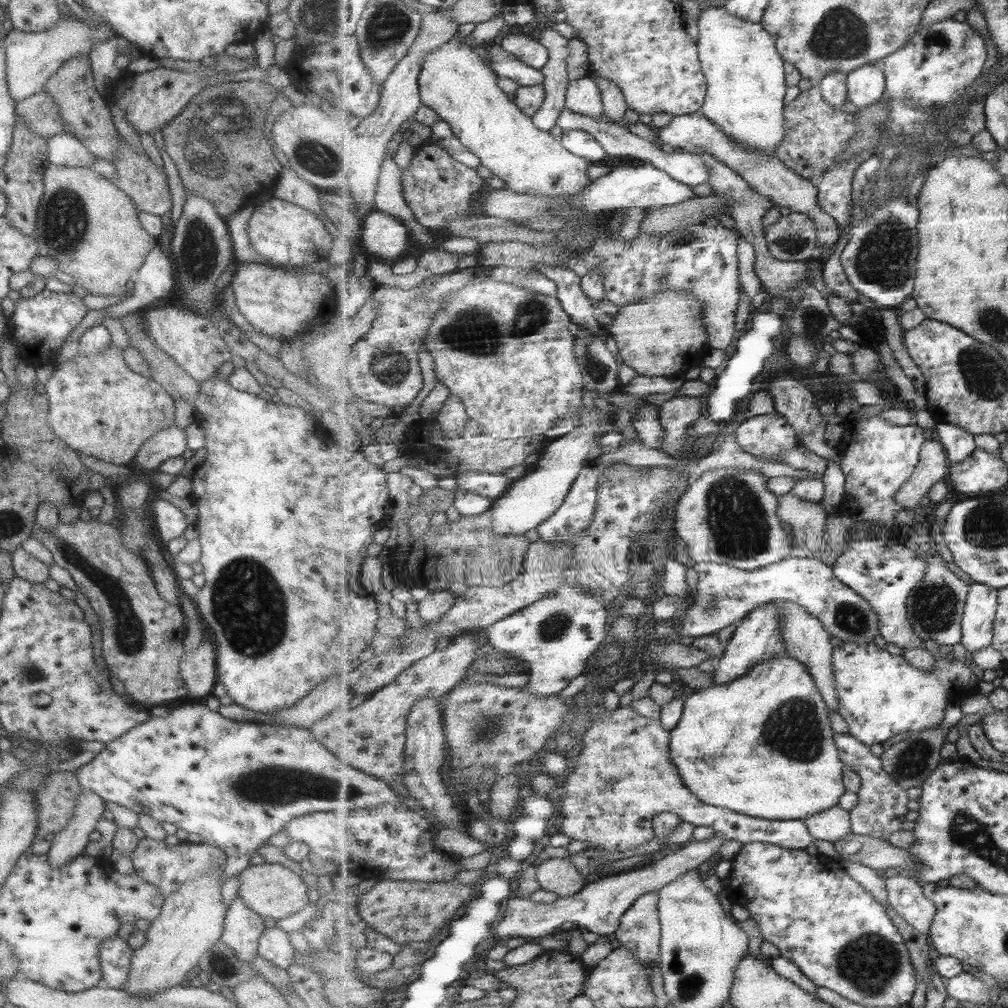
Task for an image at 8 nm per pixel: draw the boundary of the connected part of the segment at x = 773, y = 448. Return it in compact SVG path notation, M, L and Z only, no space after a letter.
M776 412L743 420L735 430L735 440L749 454L770 456L769 460L801 443L791 422Z

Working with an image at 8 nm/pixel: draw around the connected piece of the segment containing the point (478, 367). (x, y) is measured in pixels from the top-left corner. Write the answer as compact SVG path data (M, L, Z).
M497 280L470 282L465 287L449 293L447 305L433 315L433 321L431 321L429 329L427 329L424 344L434 359L436 378L448 387L450 394L455 394L457 398L461 398L461 402L467 408L467 414L483 426L483 432L485 434L491 435L496 439L505 440L537 437L545 434L547 430L551 430L557 424L557 420L565 418L567 414L579 412L579 408L583 406L583 392L586 382L584 381L579 362L577 362L577 357L575 357L576 339L573 333L571 333L571 329L569 329L571 320L572 315L567 313L563 308L558 295L547 296L525 287L519 287L519 285L498 282Z

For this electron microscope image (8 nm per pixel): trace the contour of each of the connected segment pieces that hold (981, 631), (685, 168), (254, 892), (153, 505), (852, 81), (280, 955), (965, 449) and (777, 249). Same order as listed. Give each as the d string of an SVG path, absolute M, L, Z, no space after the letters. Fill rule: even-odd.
M970 582L970 592L962 620L961 642L966 649L969 664L973 664L975 652L993 644L999 591L991 585Z
M566 108L559 117L557 125L565 130L565 132L570 130L583 130L589 132L589 134L592 134L595 140L598 140L599 144L605 148L607 154L611 156L629 156L631 158L637 158L643 163L651 163L655 165L655 168L667 172L667 174L671 175L675 180L687 184L687 186L699 186L699 184L710 182L711 180L711 176L709 176L711 170L707 168L707 164L703 162L701 156L680 149L665 148L655 140L639 138L637 134L630 132L624 124L613 121L608 122L605 119L595 119Z
M277 863L250 864L239 872L237 879L239 888L235 896L241 897L243 903L255 914L263 918L272 918L274 921L299 912L320 890L318 882L306 882L299 874Z
M154 497L149 506L147 506L149 513L153 514L153 524L155 530L159 534L162 542L165 544L173 538L182 536L183 530L187 526L185 515L181 513L179 508L173 506L171 502Z
M868 64L848 73L849 101L858 108L867 108L886 94L886 73L882 65Z
M278 927L265 928L257 943L257 955L271 962L271 965L286 970L293 958L288 934Z
M937 422L935 428L952 464L957 464L957 462L969 458L977 450L975 435L967 432L965 428L941 422Z
M804 213L780 217L766 232L769 252L784 264L808 261L818 252L818 229Z

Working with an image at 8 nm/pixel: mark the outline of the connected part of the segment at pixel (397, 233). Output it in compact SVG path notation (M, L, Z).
M374 210L364 219L362 241L358 245L369 254L389 263L401 258L403 252L409 248L409 228L397 217Z

